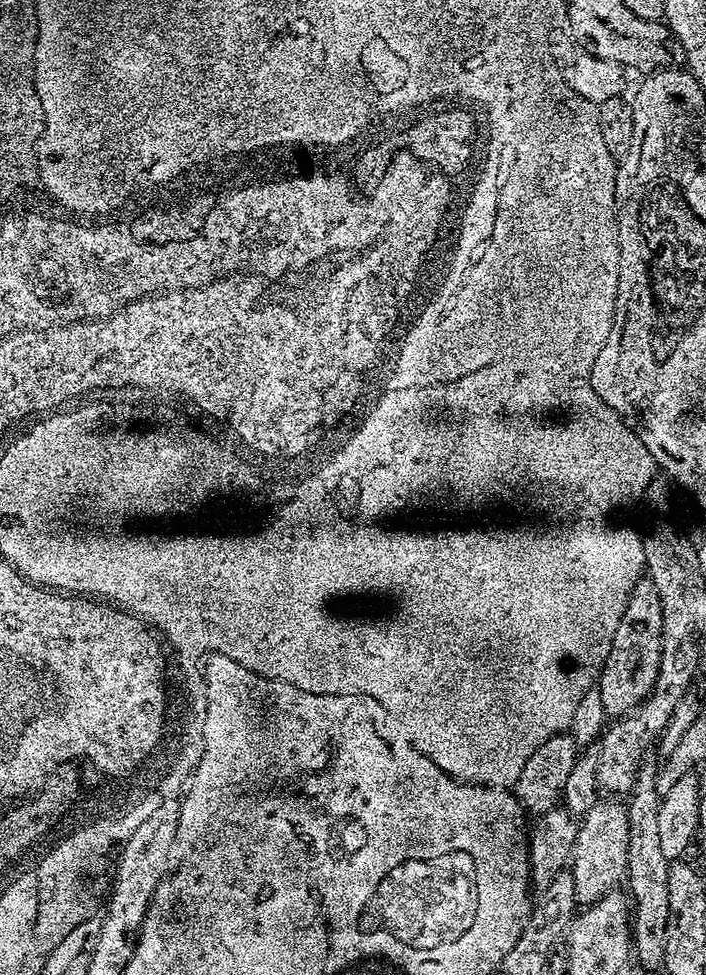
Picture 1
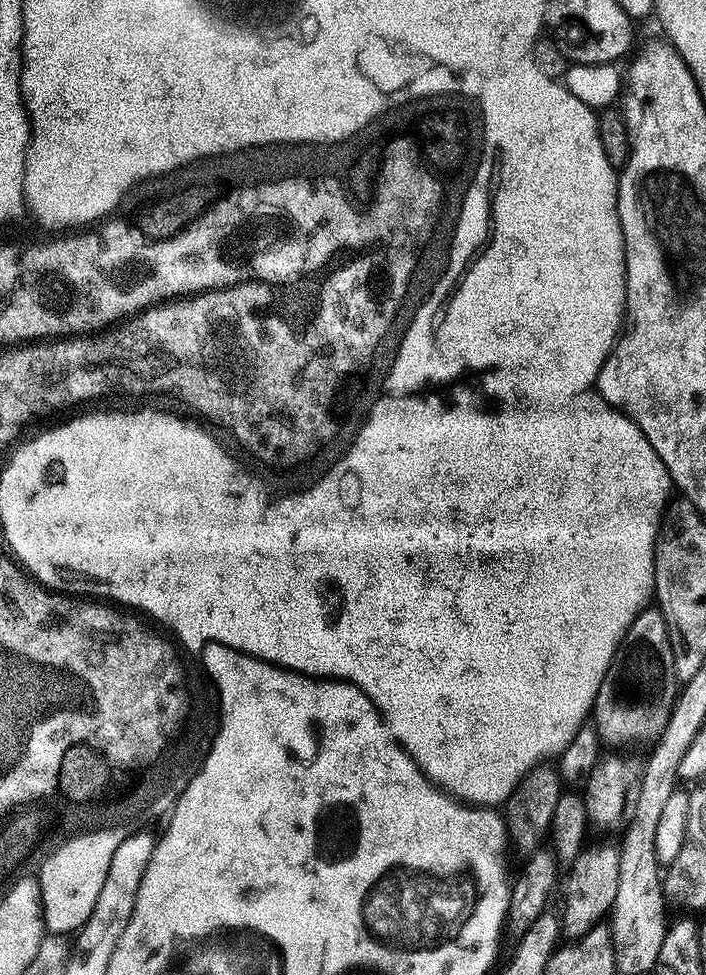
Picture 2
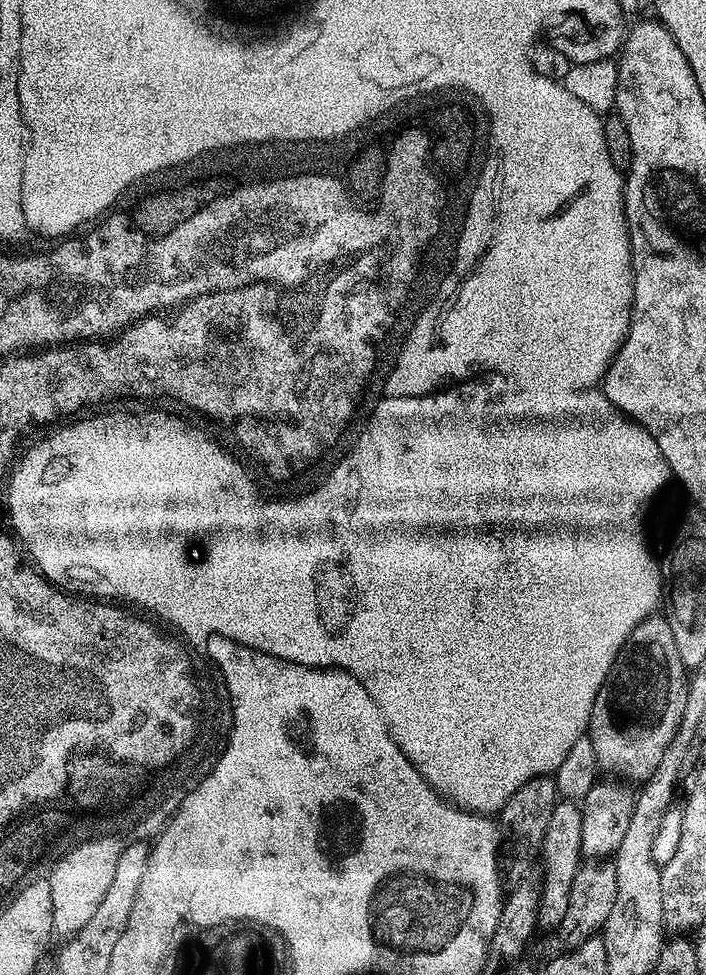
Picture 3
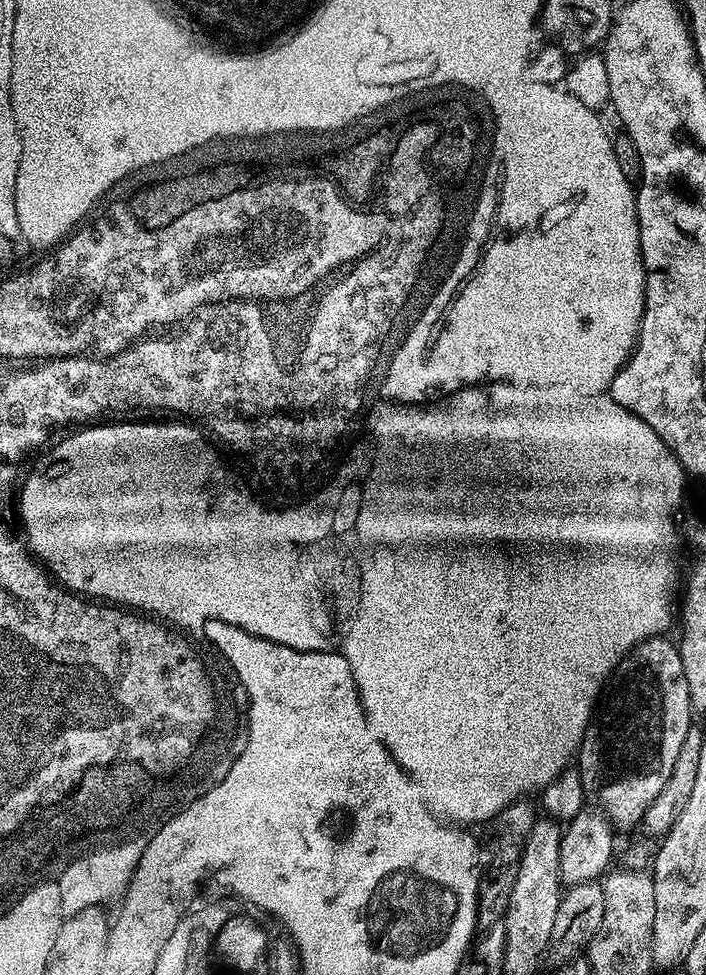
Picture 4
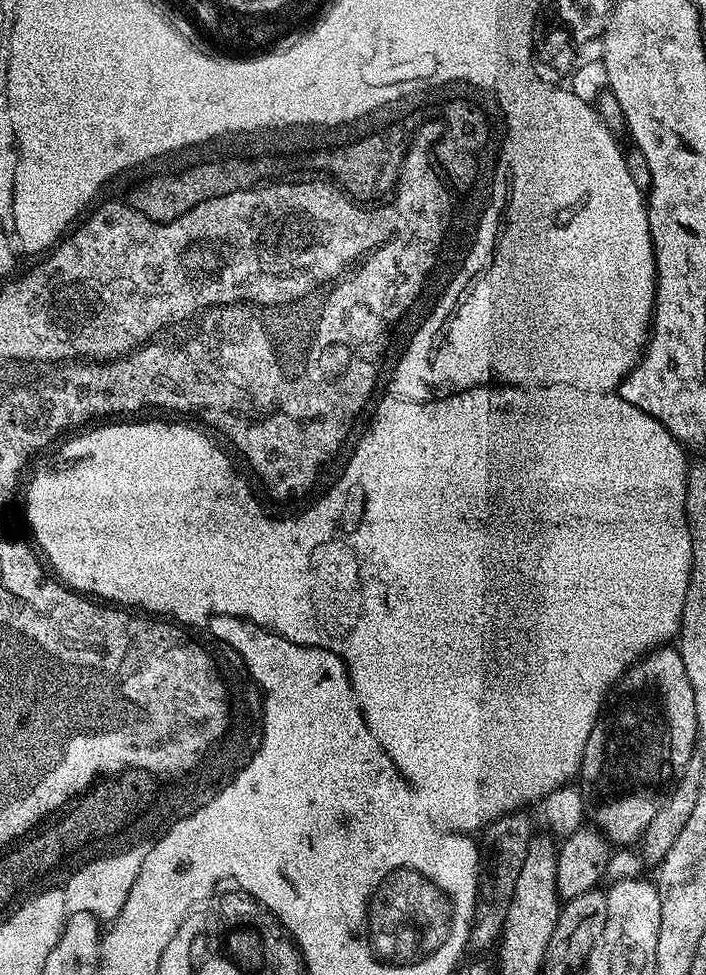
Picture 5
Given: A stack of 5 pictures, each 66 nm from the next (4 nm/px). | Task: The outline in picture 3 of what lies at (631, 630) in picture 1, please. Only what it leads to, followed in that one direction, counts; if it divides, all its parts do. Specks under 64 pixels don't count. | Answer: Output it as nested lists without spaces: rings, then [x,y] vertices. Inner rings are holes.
[[[653,614],[638,622],[628,636],[622,656],[624,662],[619,661],[617,666],[612,667],[598,690],[587,735],[593,742],[599,767],[608,771],[605,773],[615,774],[628,782],[643,782],[654,774],[654,770],[658,770],[658,762],[662,762],[676,731],[680,729],[686,710],[689,677],[682,658],[678,658],[678,646],[674,646],[674,630],[670,630],[670,622],[664,614]]]

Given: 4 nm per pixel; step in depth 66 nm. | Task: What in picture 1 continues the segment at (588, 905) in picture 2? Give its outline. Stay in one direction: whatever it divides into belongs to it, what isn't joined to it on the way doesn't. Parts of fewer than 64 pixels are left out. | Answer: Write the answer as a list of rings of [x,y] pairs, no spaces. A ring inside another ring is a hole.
[[[615,799],[597,800],[595,806],[579,821],[576,829],[570,871],[574,878],[576,902],[580,906],[598,902],[607,892],[617,891],[628,875],[627,852],[630,846],[628,810],[623,803],[615,804],[612,800]]]

